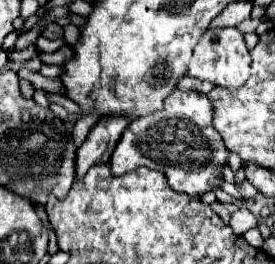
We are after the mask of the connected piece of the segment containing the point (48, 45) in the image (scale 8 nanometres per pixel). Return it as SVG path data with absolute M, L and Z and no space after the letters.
M38 38L36 40L36 46L40 52L56 52L60 46L64 44L64 40L48 40L48 38Z

